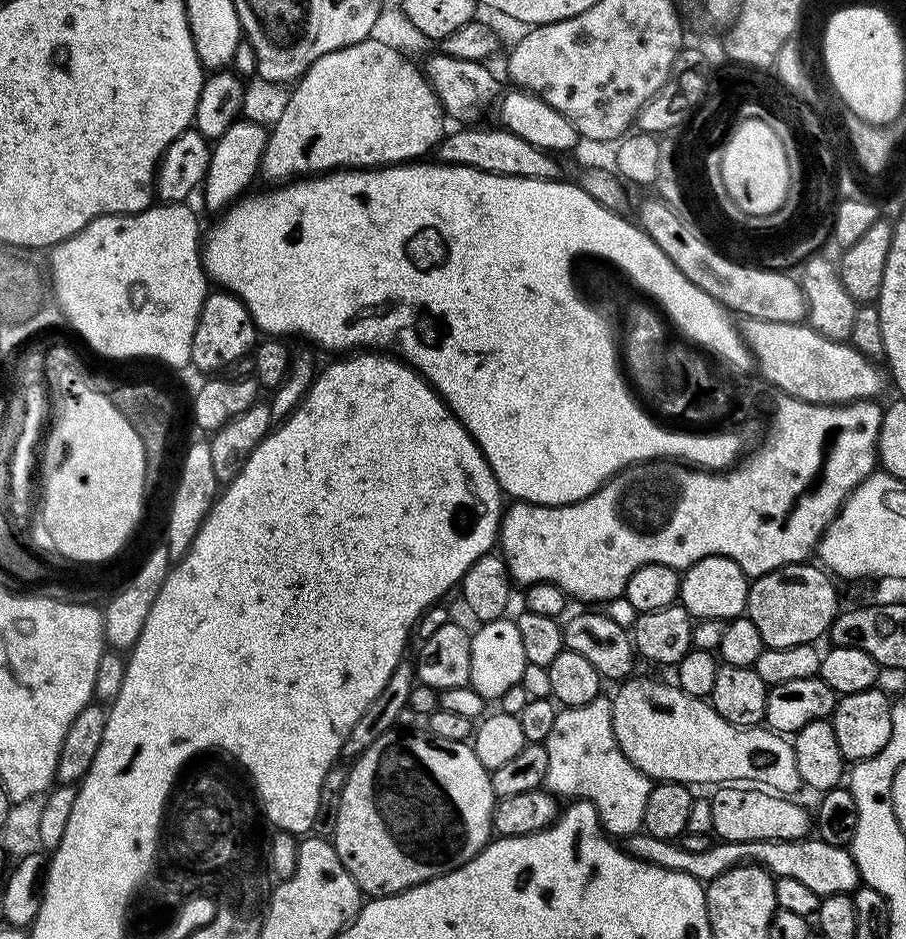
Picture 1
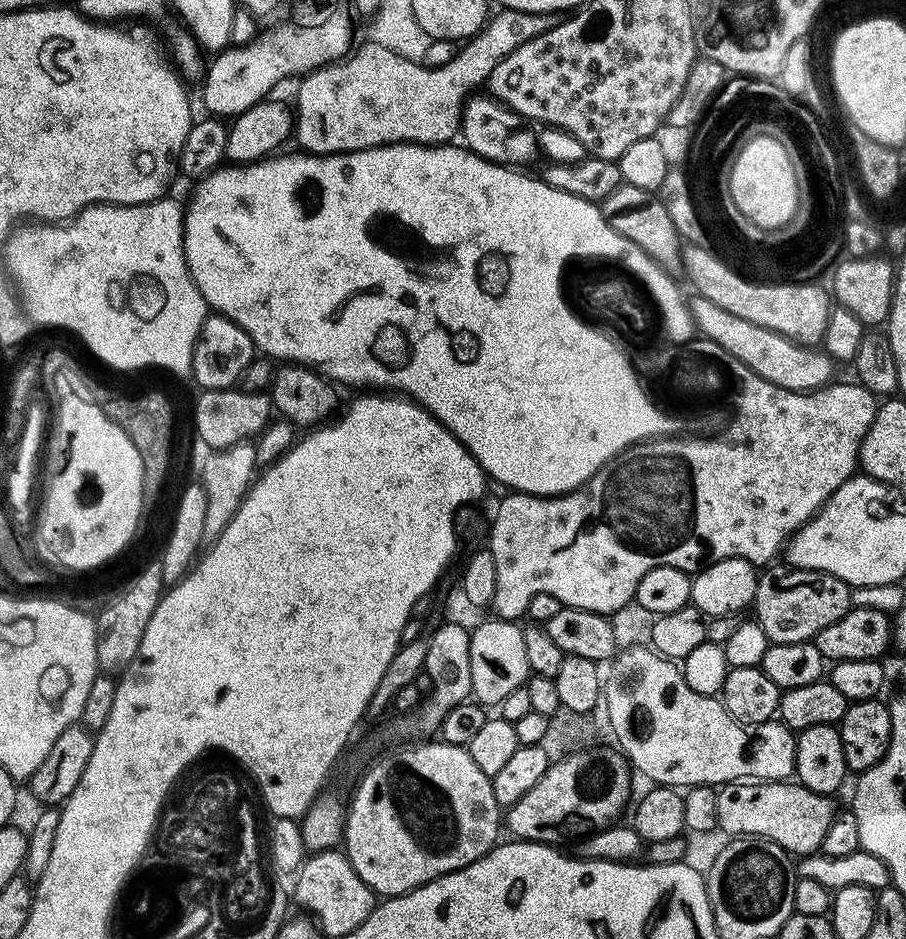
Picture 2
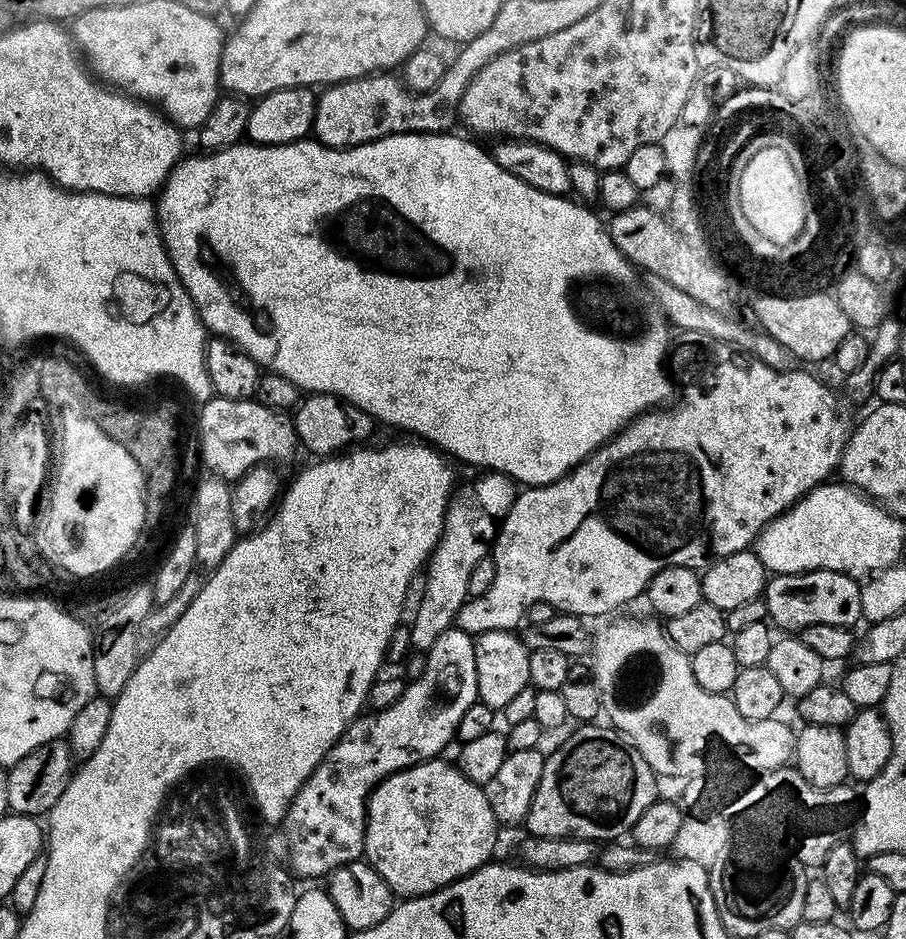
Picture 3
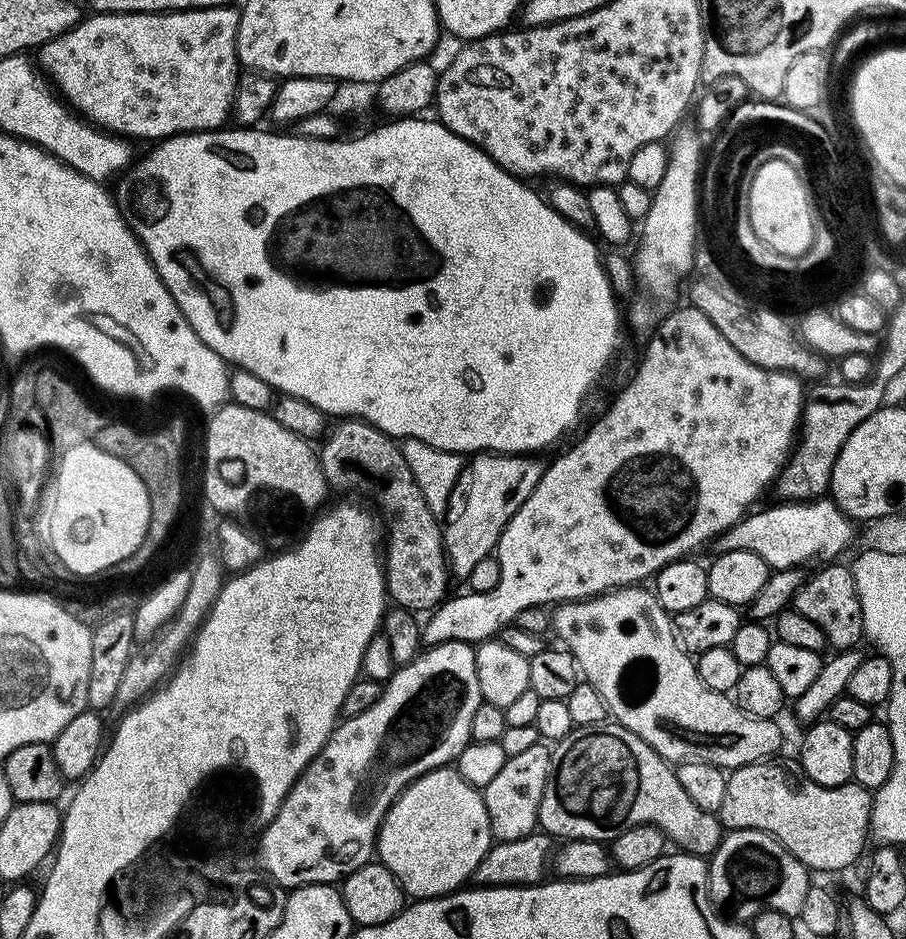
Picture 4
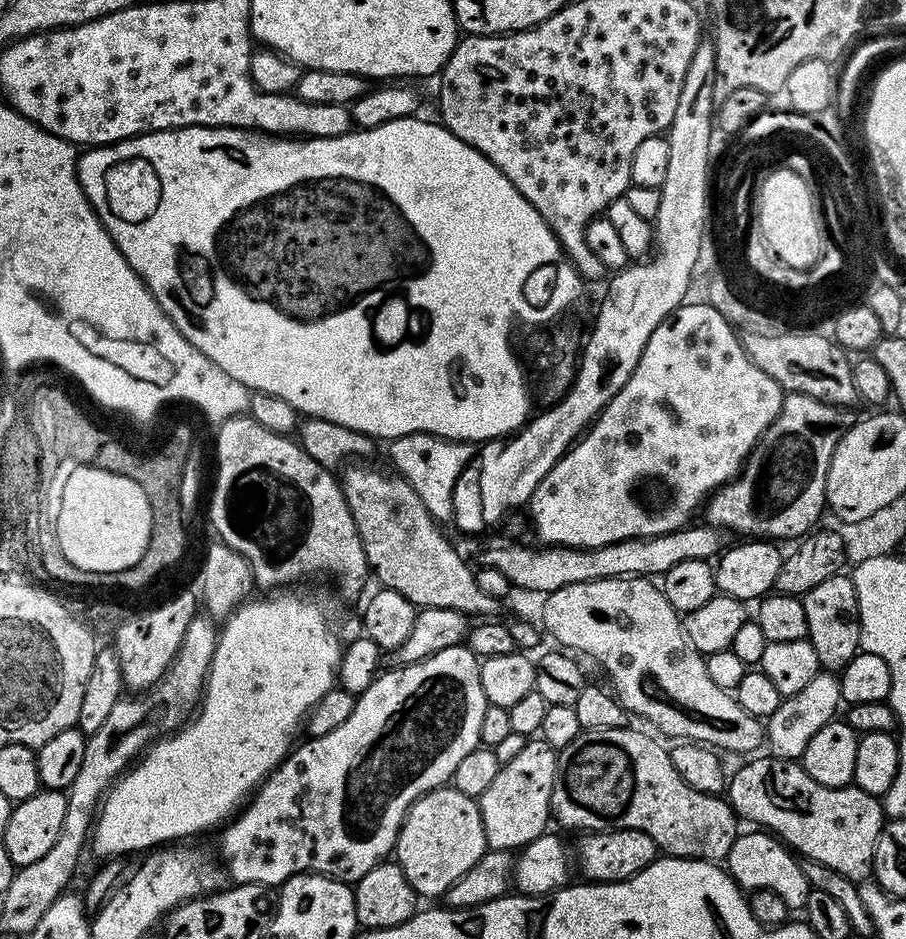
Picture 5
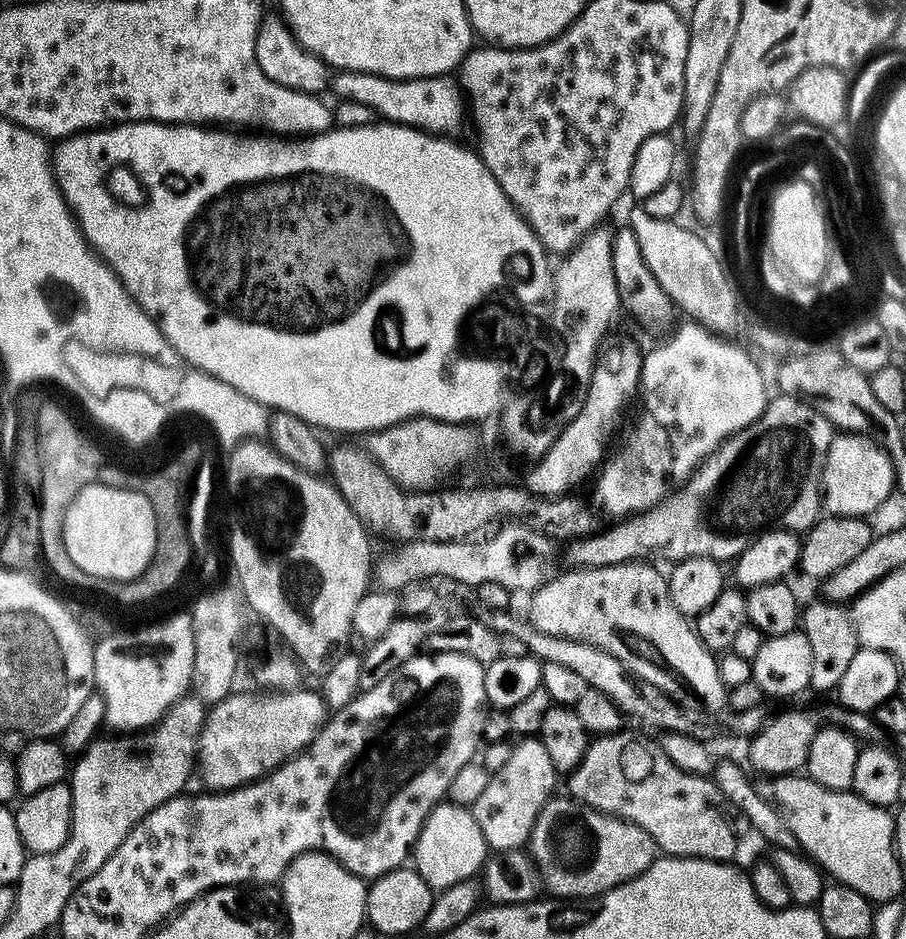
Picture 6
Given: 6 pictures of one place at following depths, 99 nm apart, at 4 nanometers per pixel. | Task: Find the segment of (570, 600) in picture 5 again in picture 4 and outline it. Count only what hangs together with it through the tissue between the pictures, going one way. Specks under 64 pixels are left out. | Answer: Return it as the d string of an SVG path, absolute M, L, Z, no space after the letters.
M629 586L627 588L618 588L610 592L603 592L601 596L591 596L588 600L570 600L567 604L561 604L552 612L553 633L557 632L564 641L563 647L572 653L576 659L576 665L579 666L583 679L602 694L606 702L611 719L620 724L626 730L638 734L642 742L646 742L657 754L673 765L682 762L710 762L714 766L725 770L741 768L747 764L758 764L761 760L769 759L780 748L780 728L776 720L759 720L753 716L747 716L742 709L736 705L735 699L731 695L723 692L710 690L702 683L696 673L695 659L689 653L685 652L680 641L676 639L676 630L672 626L672 616L661 606L656 597L655 591L644 589L644 586Z

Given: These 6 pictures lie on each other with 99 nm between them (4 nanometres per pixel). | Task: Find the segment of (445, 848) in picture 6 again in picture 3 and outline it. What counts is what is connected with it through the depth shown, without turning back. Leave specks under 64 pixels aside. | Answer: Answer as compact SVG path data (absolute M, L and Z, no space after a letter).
M444 758L423 760L421 764L415 764L402 769L401 772L390 774L372 791L368 798L368 820L364 823L363 859L374 871L382 874L382 878L391 886L397 897L427 896L429 892L436 892L439 888L446 887L447 884L453 884L455 880L461 880L463 876L468 876L474 870L478 870L484 864L489 863L493 859L492 851L496 848L496 831L498 831L498 825L494 818L494 810L490 810L490 802L486 798L481 785L475 784L466 773L460 771L455 763L447 764Z

